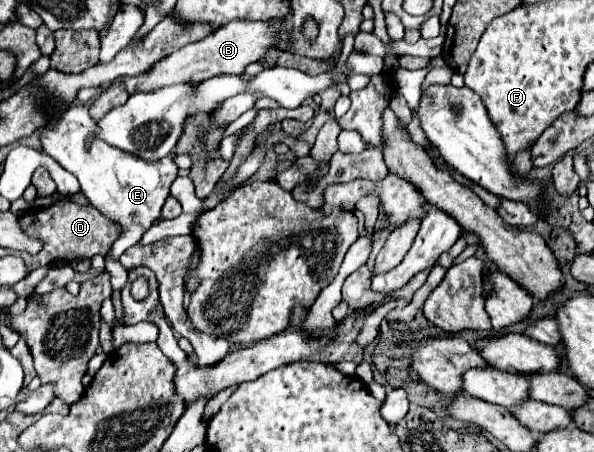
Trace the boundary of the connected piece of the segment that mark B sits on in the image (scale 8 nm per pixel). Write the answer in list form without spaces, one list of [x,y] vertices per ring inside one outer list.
[[[269,19],[269,21],[231,21],[211,33],[209,37],[189,43],[169,57],[161,59],[159,63],[153,65],[149,73],[137,75],[137,77],[123,77],[121,83],[127,87],[129,93],[139,93],[139,91],[153,91],[161,89],[167,85],[175,83],[189,83],[189,81],[205,81],[211,79],[219,73],[235,73],[241,75],[247,65],[259,61],[271,47],[277,45],[277,35],[281,33],[281,23],[285,19]]]

